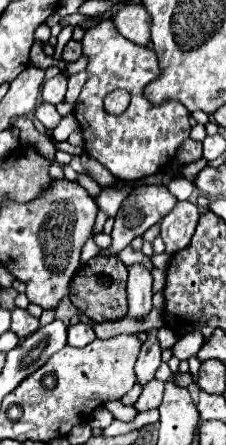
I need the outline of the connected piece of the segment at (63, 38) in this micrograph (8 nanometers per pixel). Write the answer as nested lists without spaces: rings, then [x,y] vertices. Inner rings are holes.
[[[71,25],[62,28],[60,34],[57,37],[57,45],[53,57],[55,59],[62,59],[62,52],[65,44],[72,39],[74,27]]]

